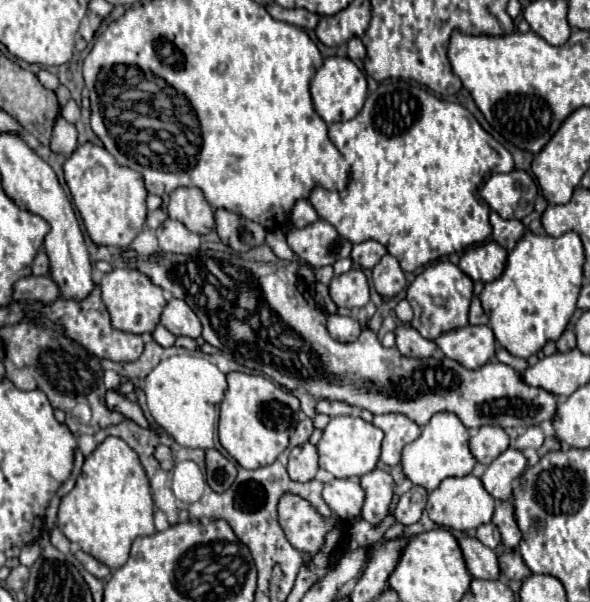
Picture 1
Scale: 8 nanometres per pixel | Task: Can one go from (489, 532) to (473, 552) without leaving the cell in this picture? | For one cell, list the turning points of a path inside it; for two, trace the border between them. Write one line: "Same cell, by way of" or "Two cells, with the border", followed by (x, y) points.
Two cells, with the border (473, 535), (478, 540), (480, 540), (480, 542), (484, 544), (484, 546), (488, 546), (488, 548), (494, 549)

